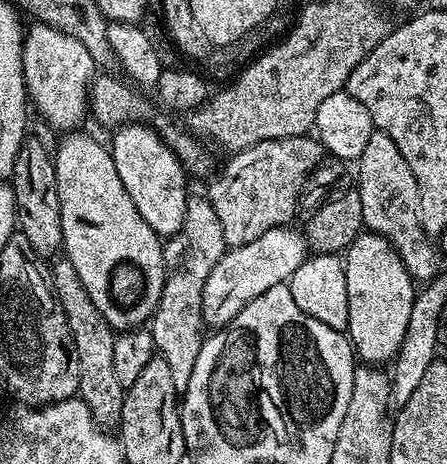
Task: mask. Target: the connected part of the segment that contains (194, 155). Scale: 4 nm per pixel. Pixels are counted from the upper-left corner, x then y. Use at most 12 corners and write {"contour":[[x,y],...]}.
{"contour":[[114,73],[91,82],[88,111],[109,129],[152,123],[191,174],[211,174],[207,146]]}

